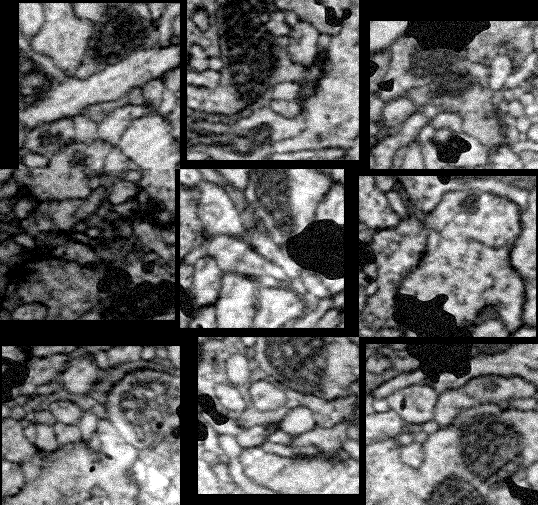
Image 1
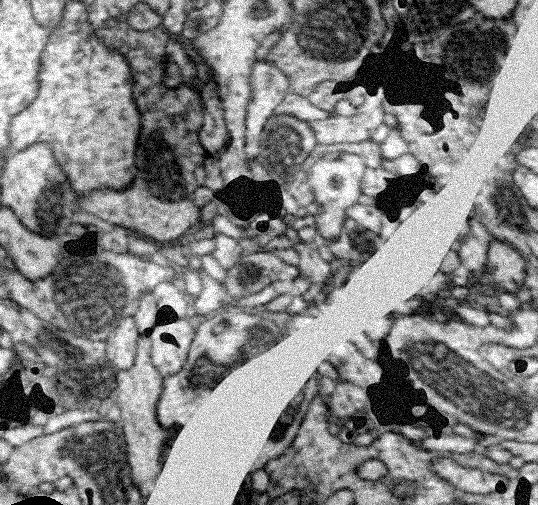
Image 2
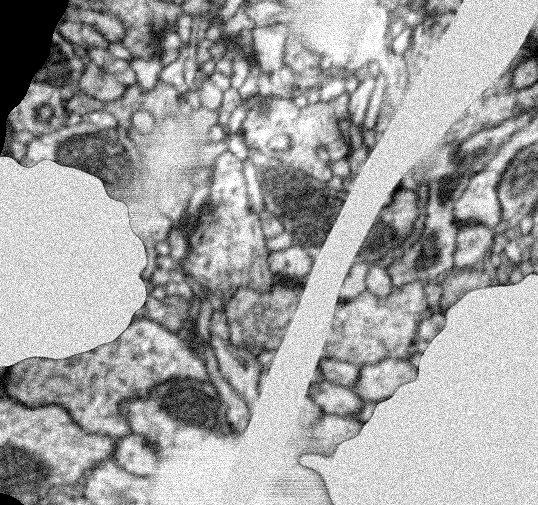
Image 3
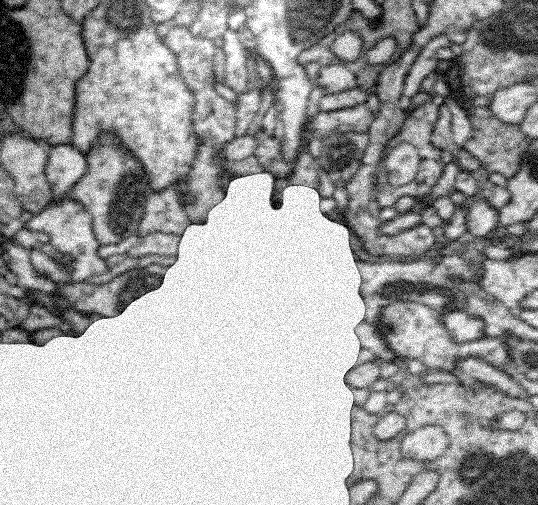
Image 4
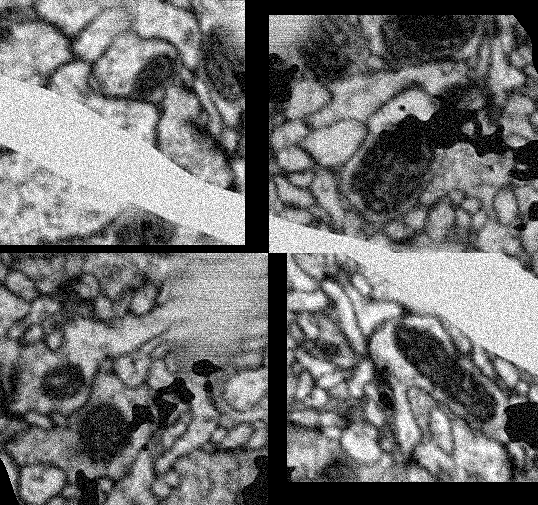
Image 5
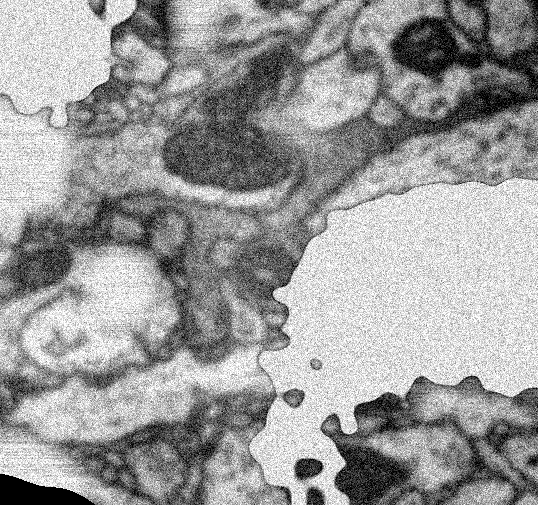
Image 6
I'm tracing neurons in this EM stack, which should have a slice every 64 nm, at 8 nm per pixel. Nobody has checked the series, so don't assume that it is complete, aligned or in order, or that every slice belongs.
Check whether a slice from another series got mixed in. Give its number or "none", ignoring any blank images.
6

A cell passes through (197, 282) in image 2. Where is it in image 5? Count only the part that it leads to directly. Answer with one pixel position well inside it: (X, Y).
(301, 179)

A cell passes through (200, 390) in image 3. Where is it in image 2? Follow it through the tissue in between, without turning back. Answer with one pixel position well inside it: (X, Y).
(37, 190)

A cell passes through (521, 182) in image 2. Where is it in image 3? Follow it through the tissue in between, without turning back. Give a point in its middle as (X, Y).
(269, 11)

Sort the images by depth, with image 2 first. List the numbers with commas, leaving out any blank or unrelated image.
2, 5, 4, 1, 3

